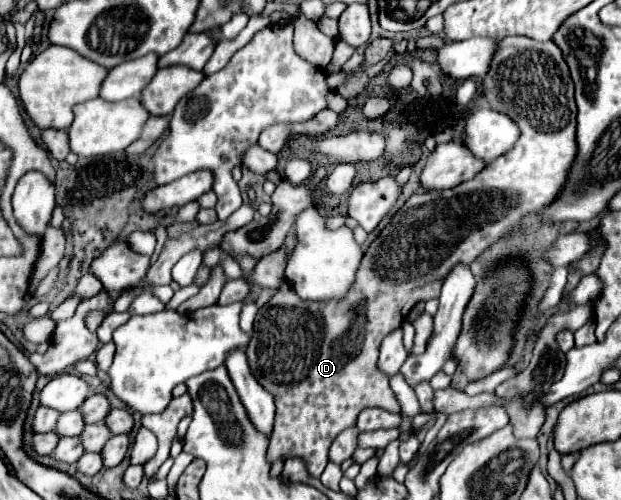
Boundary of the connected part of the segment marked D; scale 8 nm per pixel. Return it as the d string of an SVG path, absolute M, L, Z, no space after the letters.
M521 35L507 37L507 41L501 43L501 53L493 59L491 73L483 79L483 95L493 109L517 121L521 129L517 147L487 163L487 169L471 181L445 191L413 195L407 205L393 215L389 227L385 227L365 251L353 293L349 293L341 305L301 301L283 281L277 293L257 311L253 337L247 345L247 359L253 375L275 397L277 405L275 425L269 437L269 461L277 461L279 457L301 457L305 459L309 473L319 477L329 463L329 447L333 439L343 429L357 423L361 409L381 407L389 413L399 413L401 407L389 387L389 379L377 369L381 341L403 325L409 311L419 301L439 297L441 285L455 265L471 265L479 253L501 237L519 233L523 217L541 213L563 193L579 149L575 89L559 45L555 45L555 41L539 43Z

